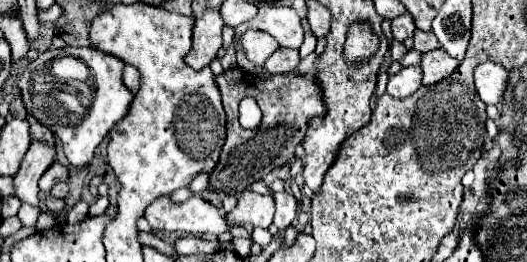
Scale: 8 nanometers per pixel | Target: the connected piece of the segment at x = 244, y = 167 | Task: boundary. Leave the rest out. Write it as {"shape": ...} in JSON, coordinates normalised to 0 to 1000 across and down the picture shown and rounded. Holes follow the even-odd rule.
{"shape":[[[435,263],[408,294],[412,332],[423,370],[423,408],[431,431],[431,531],[419,576],[419,607],[397,668],[397,729],[454,744],[484,691],[495,691],[518,645],[560,615],[560,569],[575,546],[583,477],[594,447],[613,447],[620,431],[613,347],[602,294],[583,294],[571,279],[541,286],[476,286],[461,263]],[[461,370],[480,370],[499,424],[495,477],[469,500],[450,462],[450,408]]]}

